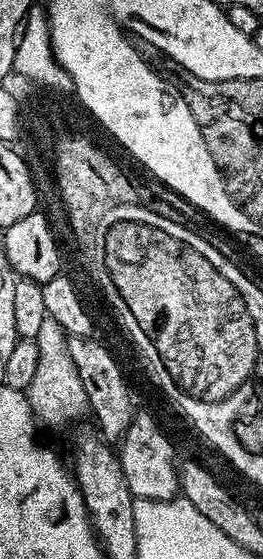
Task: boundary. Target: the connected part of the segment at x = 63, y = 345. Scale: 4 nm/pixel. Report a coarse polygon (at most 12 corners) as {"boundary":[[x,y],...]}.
{"boundary":[[46,316],[25,392],[36,422],[65,427],[89,411],[69,337]]}

